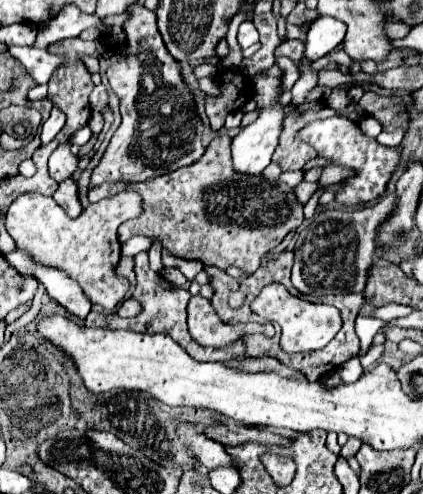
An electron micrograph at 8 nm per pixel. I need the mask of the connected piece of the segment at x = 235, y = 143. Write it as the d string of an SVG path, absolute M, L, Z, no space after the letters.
M276 64L252 80L252 98L258 104L258 118L250 126L242 128L238 136L232 140L232 160L238 172L260 174L272 160L272 154L278 146L278 140L284 128L284 118L286 118L284 106L280 104L280 96L282 96L280 86L282 86L282 70Z

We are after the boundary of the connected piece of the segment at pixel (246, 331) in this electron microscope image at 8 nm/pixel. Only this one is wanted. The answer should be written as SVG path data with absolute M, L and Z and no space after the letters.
M196 294L188 302L188 330L200 346L224 346L258 332L258 324L224 324L208 298Z

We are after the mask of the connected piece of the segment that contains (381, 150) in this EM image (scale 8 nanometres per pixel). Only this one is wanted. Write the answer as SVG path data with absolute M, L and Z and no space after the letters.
M332 116L326 120L316 120L316 122L308 124L304 130L300 130L300 138L304 142L308 142L310 146L314 146L318 156L332 160L332 164L350 166L356 170L356 176L344 180L346 182L344 190L336 194L336 202L346 204L346 206L372 202L372 200L378 200L380 196L384 196L386 184L400 160L400 146L398 148L380 146L374 138L368 138L366 134L362 134L358 124L346 116Z

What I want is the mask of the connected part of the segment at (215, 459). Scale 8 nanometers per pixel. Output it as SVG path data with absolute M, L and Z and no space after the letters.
M182 424L178 428L178 434L180 434L180 438L186 438L186 442L190 444L190 448L194 450L194 454L198 456L198 460L204 468L212 470L218 466L234 466L232 456L226 454L226 450L220 442L206 438L204 434L196 434L194 428L186 426L186 424Z

